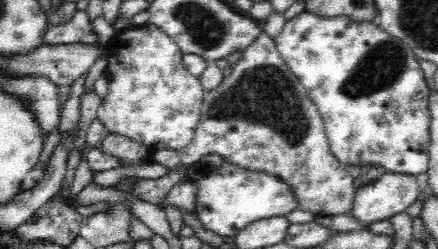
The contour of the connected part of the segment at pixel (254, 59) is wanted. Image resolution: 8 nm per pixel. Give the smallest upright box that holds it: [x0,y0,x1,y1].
[132,32,356,216]

